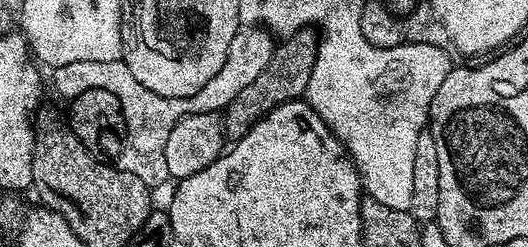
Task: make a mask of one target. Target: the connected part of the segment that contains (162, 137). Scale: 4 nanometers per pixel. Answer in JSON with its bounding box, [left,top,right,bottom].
[50,28,276,187]

